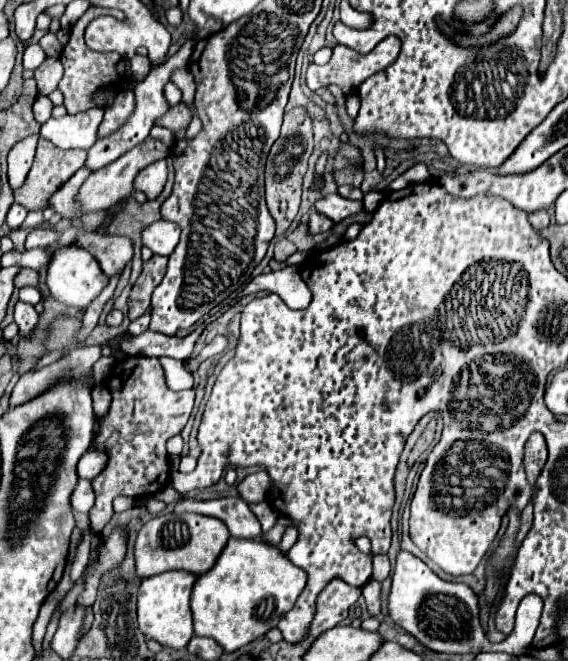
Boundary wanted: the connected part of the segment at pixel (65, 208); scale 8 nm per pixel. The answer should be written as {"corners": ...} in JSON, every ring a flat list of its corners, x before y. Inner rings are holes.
{"corners":[[82,166,74,176,72,180,68,180,68,184,64,184,64,188,60,188,60,192,56,192,56,196,52,196,52,208,58,210,58,214,66,216,66,218,76,218,78,214,78,208,74,204,74,196,80,188,80,184,86,180,86,176,90,174,90,170,86,166]]}

